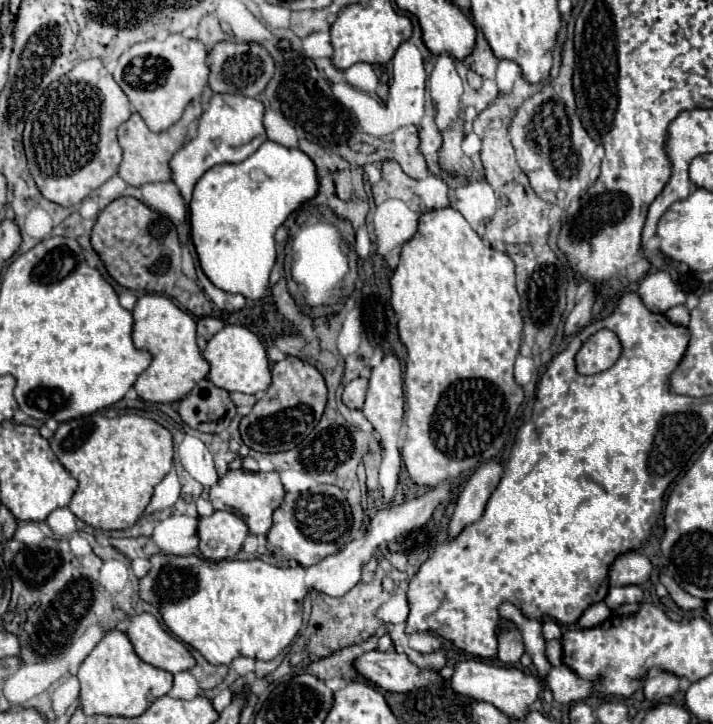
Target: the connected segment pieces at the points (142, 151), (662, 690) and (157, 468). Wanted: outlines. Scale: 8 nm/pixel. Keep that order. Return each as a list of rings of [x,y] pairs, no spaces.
[[[188,106],[184,116],[174,124],[170,126],[168,130],[156,134],[156,132],[150,132],[148,126],[144,124],[144,120],[138,116],[138,114],[132,114],[128,122],[124,122],[120,128],[118,128],[118,142],[124,150],[124,160],[120,164],[120,172],[118,176],[128,182],[130,186],[144,186],[144,184],[150,184],[150,182],[168,182],[172,178],[172,170],[170,170],[170,158],[174,156],[174,152],[178,152],[186,140],[186,130],[188,130],[188,124],[196,118],[194,114],[194,108]]]
[[[654,672],[646,682],[644,682],[644,696],[650,702],[658,702],[660,698],[672,696],[680,686],[680,678],[672,672]]]
[[[132,412],[116,418],[92,414],[62,422],[52,436],[52,450],[78,480],[70,510],[100,530],[132,528],[148,506],[154,486],[172,470],[172,434],[158,422]]]

